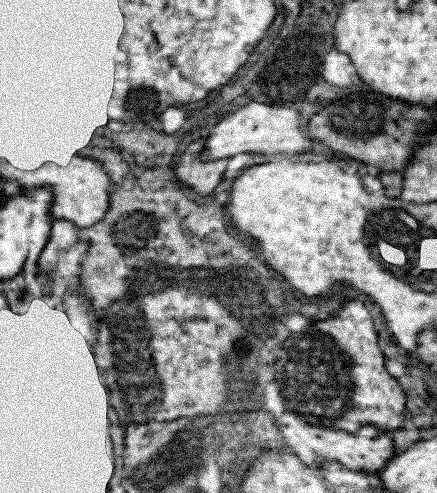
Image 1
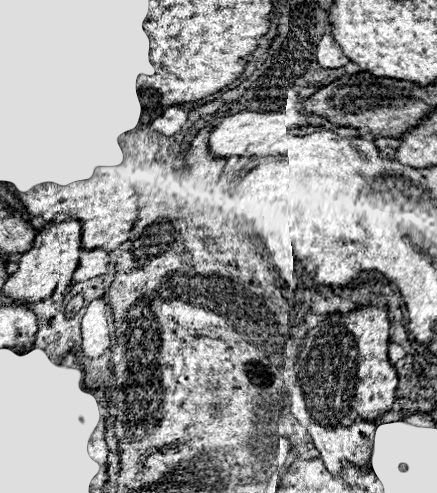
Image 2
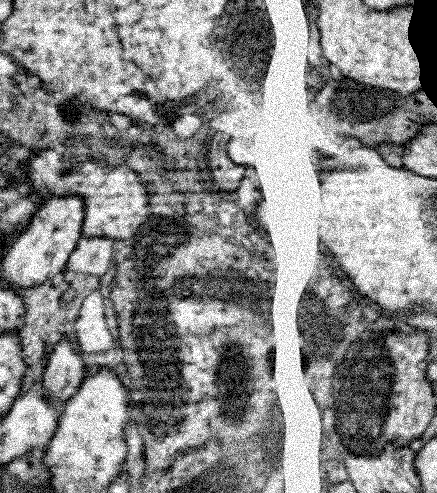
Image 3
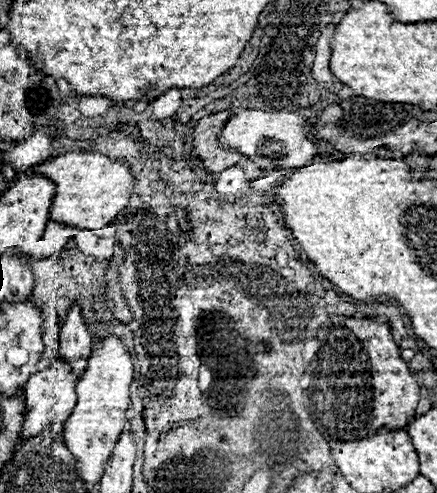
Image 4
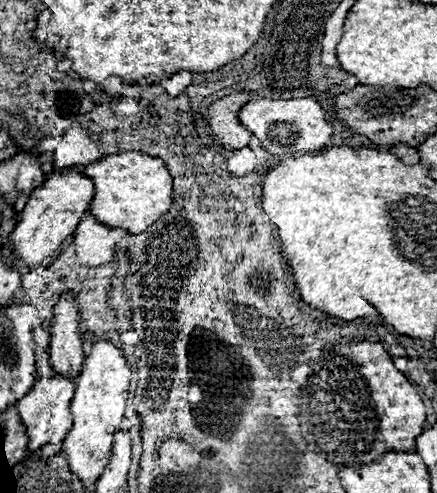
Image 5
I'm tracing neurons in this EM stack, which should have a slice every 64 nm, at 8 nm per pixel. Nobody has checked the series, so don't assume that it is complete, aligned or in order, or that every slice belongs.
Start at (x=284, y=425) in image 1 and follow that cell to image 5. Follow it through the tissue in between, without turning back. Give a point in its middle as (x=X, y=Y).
(x=391, y=486)

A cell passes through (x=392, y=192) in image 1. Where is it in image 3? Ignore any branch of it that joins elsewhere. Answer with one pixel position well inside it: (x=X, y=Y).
(x=390, y=152)

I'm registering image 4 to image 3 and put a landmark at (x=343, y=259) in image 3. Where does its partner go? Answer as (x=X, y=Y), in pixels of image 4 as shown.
(x=302, y=246)

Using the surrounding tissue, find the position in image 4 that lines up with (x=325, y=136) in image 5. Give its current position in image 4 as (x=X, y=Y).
(x=316, y=153)

